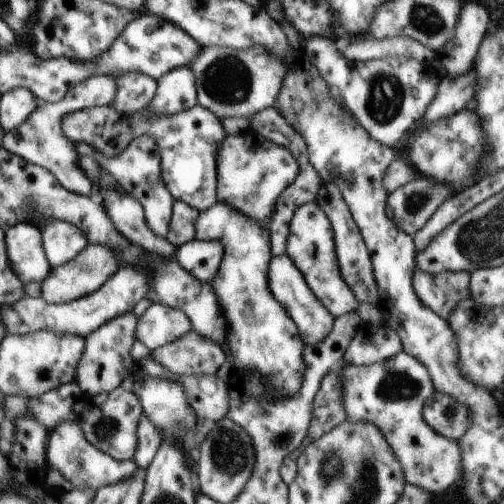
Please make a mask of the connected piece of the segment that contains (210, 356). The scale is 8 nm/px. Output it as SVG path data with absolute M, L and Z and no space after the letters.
M192 330L181 339L150 352L158 362L177 375L216 375L224 364L224 350Z

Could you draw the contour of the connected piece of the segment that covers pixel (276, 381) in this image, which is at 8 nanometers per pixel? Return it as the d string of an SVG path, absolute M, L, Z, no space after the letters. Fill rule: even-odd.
M220 201L212 208L199 212L196 228L196 239L220 241L225 246L224 262L221 263L219 276L210 284L227 318L227 342L224 344L228 345L228 350L232 350L234 364L238 368L254 368L254 373L260 375L261 379L266 376L266 384L270 390L278 392L276 396L294 394L300 390L305 376L306 364L303 361L303 350L306 344L300 336L296 323L274 298L269 287L269 264L274 257L271 254L269 230Z

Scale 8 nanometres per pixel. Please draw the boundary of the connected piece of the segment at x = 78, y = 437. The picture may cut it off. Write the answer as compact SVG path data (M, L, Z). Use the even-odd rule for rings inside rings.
M65 422L52 429L48 445L48 462L68 482L71 482L76 488L83 489L98 490L100 487L123 481L133 477L135 470L138 469L133 459L120 461L112 458L111 455L107 455L91 442L88 442L78 422Z

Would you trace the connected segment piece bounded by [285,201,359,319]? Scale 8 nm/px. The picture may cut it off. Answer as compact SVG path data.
M316 201L307 202L295 210L289 226L285 254L294 261L298 270L304 275L316 298L320 299L321 304L336 319L357 310L358 299L348 286L348 283L342 278L341 270L339 269L332 223Z

